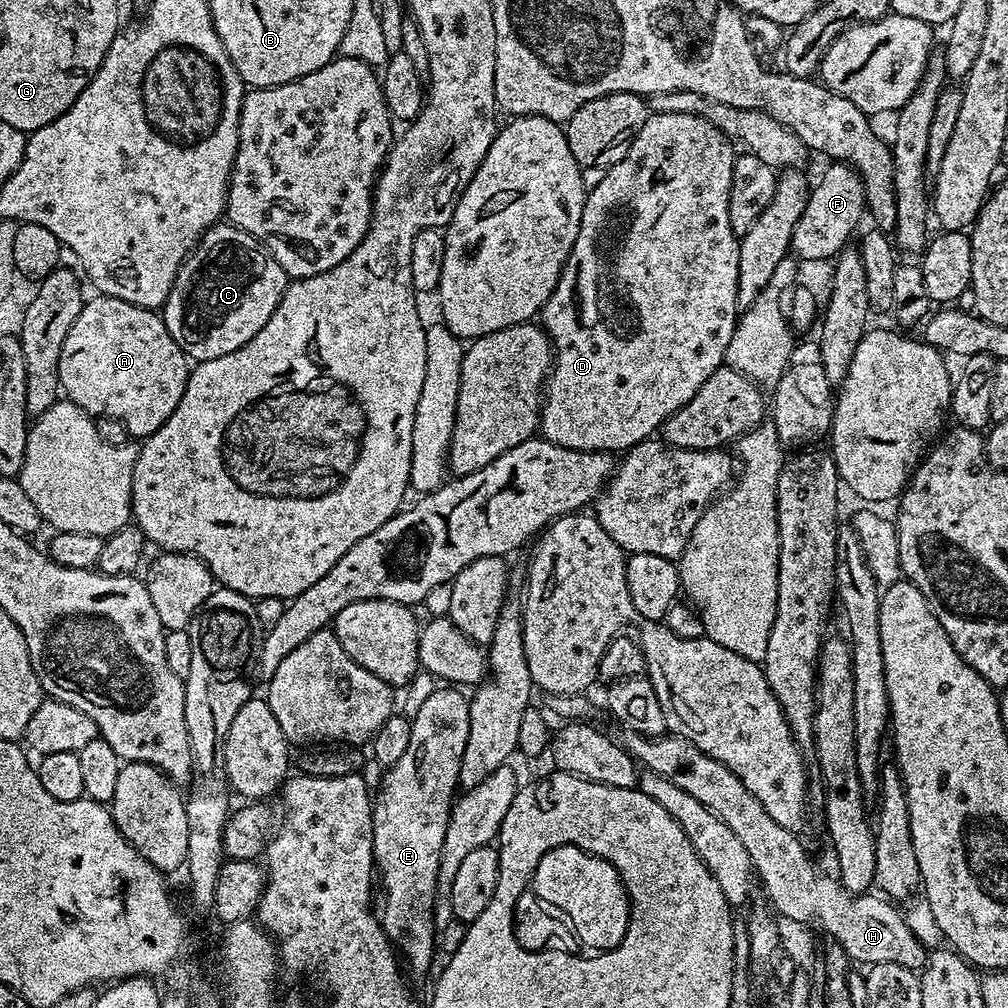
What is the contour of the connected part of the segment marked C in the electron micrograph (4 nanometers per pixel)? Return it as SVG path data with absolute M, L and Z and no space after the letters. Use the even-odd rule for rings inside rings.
M217 222L201 234L196 247L181 264L162 309L164 325L189 361L222 358L222 354L230 354L246 346L246 342L250 342L250 338L254 338L254 334L270 322L289 283L290 277L284 273L282 266L278 266L276 259L261 248L256 239L246 234L246 230L227 222Z

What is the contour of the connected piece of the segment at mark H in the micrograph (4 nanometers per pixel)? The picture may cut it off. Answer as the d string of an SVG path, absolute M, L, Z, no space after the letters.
M629 731L623 735L622 746L634 760L647 771L666 778L666 782L674 782L674 786L686 790L686 794L698 798L710 814L722 818L722 822L734 830L742 846L746 846L746 854L750 854L752 871L759 887L761 884L768 895L767 903L779 915L807 926L814 925L817 920L832 935L831 939L842 946L848 959L857 965L897 964L913 970L923 969L926 949L911 932L911 923L904 921L903 914L896 909L899 907L883 895L854 895L844 889L838 879L816 876L815 866L800 845L801 837L789 828L778 826L778 822L766 814L762 802L742 786L726 765L702 754L698 746L680 736L665 734L649 738L640 732Z

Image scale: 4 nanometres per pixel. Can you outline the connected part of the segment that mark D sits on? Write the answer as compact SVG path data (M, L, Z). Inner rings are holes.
M652 112L648 120L642 126L642 130L638 130L638 134L634 138L634 142L630 146L630 150L626 154L626 158L622 158L619 162L612 165L603 173L604 176L596 185L587 189L584 205L582 206L582 222L578 226L578 238L574 238L574 246L568 255L568 261L564 263L562 274L558 278L558 286L554 290L554 294L550 294L550 298L545 302L542 309L542 327L548 334L548 339L552 342L554 349L554 359L552 361L552 371L549 372L547 381L542 389L542 407L540 410L540 427L539 435L543 439L554 442L563 448L573 448L574 450L582 450L583 452L610 452L613 454L623 453L625 450L641 444L643 440L649 439L653 435L652 432L659 429L666 422L666 418L670 418L670 414L674 414L674 410L678 410L682 406L686 406L686 402L690 402L690 398L694 398L694 394L698 394L698 390L702 386L702 382L706 382L706 378L710 378L710 374L714 374L714 370L721 367L725 363L728 355L728 347L730 346L730 338L736 332L736 321L738 319L738 309L736 306L736 295L738 294L738 250L740 242L734 234L734 230L730 230L730 214L728 213L728 199L730 198L730 178L734 170L734 162L737 153L732 152L733 141L724 135L722 130L718 130L718 126L714 126L714 122L710 122L701 116L694 114L658 114Z

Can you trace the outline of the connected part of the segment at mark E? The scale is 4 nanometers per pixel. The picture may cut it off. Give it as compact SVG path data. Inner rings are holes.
M440 686L440 688L439 688L439 687L437 687L437 688L436 688L436 689L435 689L435 690L434 690L434 691L433 691L433 692L432 692L432 693L431 693L431 694L430 694L430 698L426 698L426 702L422 702L422 710L418 710L418 714L417 714L417 715L416 715L416 716L413 716L413 717L411 717L411 722L412 722L412 729L411 729L411 730L410 730L410 746L406 746L406 754L402 754L402 758L398 758L398 762L394 762L394 766L393 766L393 767L392 767L392 768L389 768L389 769L387 769L387 771L385 771L385 772L384 772L384 773L383 773L383 780L382 780L382 782L381 782L381 784L380 784L380 788L379 788L379 789L377 789L377 791L376 791L376 792L375 792L375 793L374 793L374 799L373 799L373 801L372 801L372 859L373 859L373 861L374 861L374 864L375 864L375 867L376 867L376 868L377 868L377 869L378 869L378 880L379 880L379 883L380 883L380 880L381 880L381 882L382 882L382 883L384 883L384 916L383 916L383 912L382 912L382 923L383 923L383 926L384 926L384 932L385 932L385 933L387 933L387 935L388 935L388 936L389 936L389 939L391 939L391 941L392 941L392 943L393 943L393 945L395 945L395 947L396 947L396 948L397 948L397 949L398 949L398 952L399 952L399 955L400 955L400 956L401 956L401 957L402 957L402 960L403 960L403 963L404 963L404 964L405 964L405 965L406 965L406 968L407 968L407 964L406 964L406 963L408 963L408 968L409 968L409 970L410 970L410 971L412 971L412 972L413 972L413 974L414 974L414 975L416 975L416 976L424 976L424 975L425 975L425 976L426 976L426 977L427 977L427 976L428 976L428 975L429 975L429 973L431 973L431 971L432 971L432 962L433 962L433 960L435 960L435 959L437 959L437 956L438 956L438 933L437 933L437 931L436 931L436 927L435 927L435 926L434 926L434 925L433 925L433 924L432 924L432 907L433 907L433 906L434 906L434 898L435 898L435 897L436 897L436 883L437 883L437 882L438 882L438 866L439 866L439 865L440 865L440 859L441 859L441 858L442 858L442 854L443 854L443 853L444 853L444 843L445 843L445 842L446 842L446 826L447 826L447 825L448 825L448 816L449 816L449 815L450 815L450 814L451 814L451 813L452 813L452 806L453 806L453 803L454 803L454 801L455 801L455 800L456 800L456 799L457 799L457 796L458 796L458 785L459 785L459 783L460 783L460 767L461 767L461 766L462 766L462 754L463 754L463 753L464 753L464 751L465 751L465 750L466 750L466 738L467 738L467 737L468 737L468 735L469 735L469 734L470 734L470 706L469 706L469 705L468 705L468 702L469 702L469 697L468 697L468 696L467 696L467 695L465 695L465 696L463 696L463 694L462 694L462 693L460 693L460 692L463 692L463 691L461 691L461 689L460 689L460 688L459 688L459 687L456 687L456 686Z

